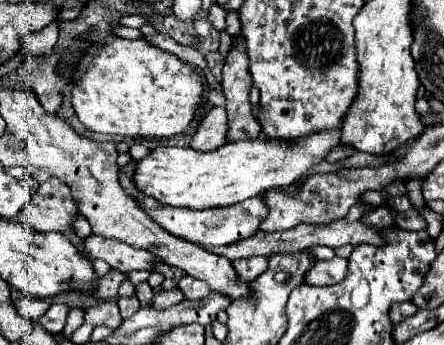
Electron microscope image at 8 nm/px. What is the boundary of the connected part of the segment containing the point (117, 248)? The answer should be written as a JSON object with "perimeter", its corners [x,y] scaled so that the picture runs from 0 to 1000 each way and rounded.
{"perimeter":[[[200,681],[191,704],[209,751],[232,751],[250,768],[250,780],[273,791],[304,786],[304,780],[345,786],[345,757],[358,757],[349,739],[322,722],[295,722],[291,710],[277,710],[273,699],[250,699],[223,681]]]}

